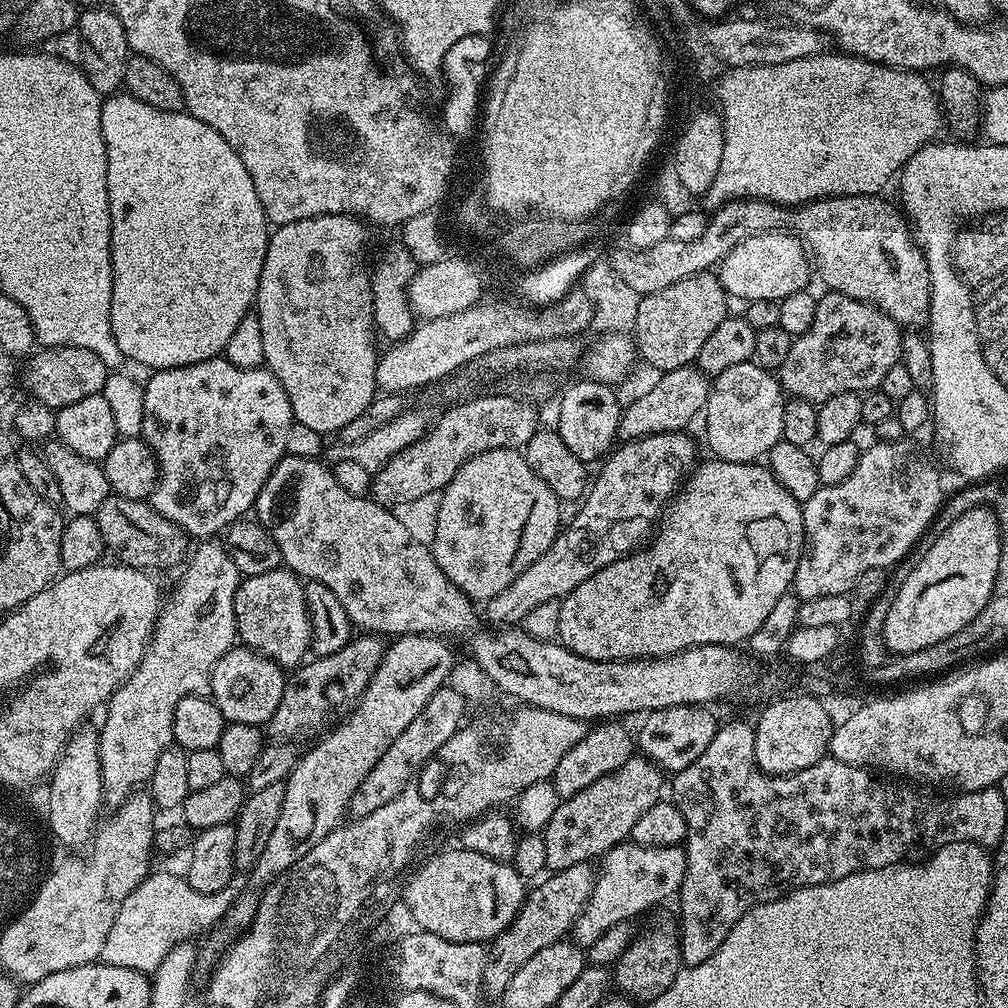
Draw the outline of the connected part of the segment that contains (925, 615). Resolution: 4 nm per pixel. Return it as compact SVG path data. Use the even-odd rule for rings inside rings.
M987 507L966 510L962 518L950 523L890 602L884 627L885 649L892 653L924 650L949 639L976 619L996 585L1000 537L996 513Z

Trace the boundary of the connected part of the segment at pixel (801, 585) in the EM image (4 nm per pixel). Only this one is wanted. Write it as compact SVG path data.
M905 438L903 440L895 440L894 442L886 442L885 440L872 442L869 448L865 447L861 451L858 458L858 466L854 466L854 474L850 474L850 478L846 478L846 482L825 484L809 500L803 501L804 550L800 553L798 570L792 579L792 588L795 595L799 596L801 601L809 600L810 598L826 598L826 594L838 594L842 596L851 593L854 582L862 574L866 574L866 570L874 570L875 568L891 569L899 560L904 559L911 552L924 532L932 527L933 520L936 518L936 514L939 512L942 503L942 495L940 496L940 476L936 473L935 466L911 444L910 440Z

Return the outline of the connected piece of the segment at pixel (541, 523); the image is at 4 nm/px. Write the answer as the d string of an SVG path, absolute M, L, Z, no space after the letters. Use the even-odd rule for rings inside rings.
M514 448L486 450L470 458L441 492L438 522L430 545L432 557L438 566L442 566L442 574L446 574L458 590L465 592L469 600L486 602L502 594L530 562L538 562L538 558L550 550L562 527L560 508L561 500L542 478L538 478L538 474L534 474L534 470L530 470L523 451Z

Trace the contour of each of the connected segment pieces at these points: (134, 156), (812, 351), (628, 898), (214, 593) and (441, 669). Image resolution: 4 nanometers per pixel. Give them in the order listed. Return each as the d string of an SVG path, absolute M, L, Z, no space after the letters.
M113 94L101 103L102 138L106 142L106 158L108 159L108 205L110 206L110 222L112 223L112 305L110 306L110 326L114 334L114 342L118 342L118 350L125 361L133 360L147 370L161 368L177 368L190 366L194 362L215 360L223 353L226 342L230 342L238 322L253 311L258 294L258 282L262 278L262 262L266 262L270 225L262 210L262 202L258 202L258 190L254 190L254 182L250 182L250 174L246 174L246 166L242 166L242 158L234 154L230 142L218 134L206 122L198 122L198 118L188 115L187 111L167 112L154 106L146 106L146 102L138 102L138 98L127 94Z
M828 290L817 299L814 310L814 322L810 322L810 330L806 334L795 337L790 346L790 354L786 354L786 362L778 369L781 388L789 397L797 400L809 400L811 404L820 405L834 394L855 392L863 394L879 389L882 378L890 366L900 363L900 338L902 329L882 310L866 302L858 302L854 298L846 298L846 294Z
M625 842L616 844L604 853L595 869L596 880L592 884L592 893L584 913L576 919L571 935L575 943L587 949L610 926L618 926L618 922L632 922L643 912L651 910L655 904L677 895L682 886L682 878L686 874L686 854L679 844L674 846L642 846Z
M208 538L197 543L186 567L180 585L172 592L172 597L163 601L160 616L156 619L156 629L140 665L133 670L125 684L112 695L106 705L108 717L104 725L99 725L100 765L104 783L105 801L112 806L119 806L137 790L143 789L154 774L154 765L162 750L174 743L172 727L174 726L174 706L187 696L208 696L212 691L212 671L222 658L237 643L235 620L235 594L242 581L238 566L228 557L228 550L216 538Z
M410 634L395 637L385 647L382 662L378 670L374 670L366 690L359 700L355 701L351 709L353 712L333 732L325 731L315 741L317 744L305 756L303 753L297 759L294 770L288 775L284 784L282 814L278 814L278 822L266 841L266 850L262 850L262 858L258 858L258 862L250 870L250 880L253 885L271 884L281 872L285 872L287 868L293 868L299 860L306 858L306 854L310 854L310 850L318 846L322 838L326 838L326 834L340 827L354 798L354 790L358 790L362 778L366 778L366 774L374 770L374 762L378 762L378 758L386 754L386 750L395 742L398 734L402 734L402 730L406 730L406 726L410 726L410 722L414 722L414 718L422 714L426 702L430 702L432 695L449 683L448 675L456 664L456 656L448 644L451 643L442 636Z

